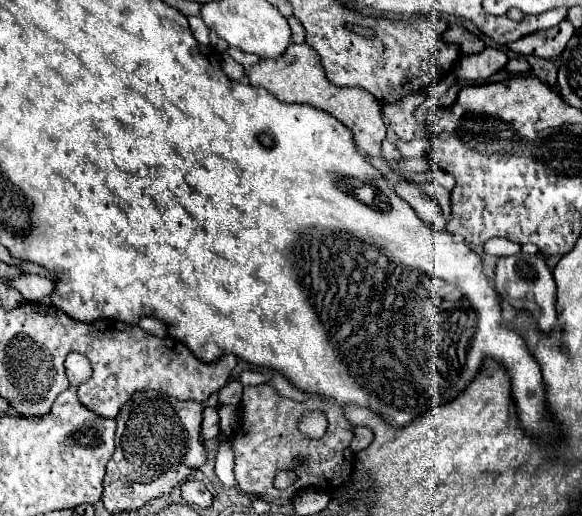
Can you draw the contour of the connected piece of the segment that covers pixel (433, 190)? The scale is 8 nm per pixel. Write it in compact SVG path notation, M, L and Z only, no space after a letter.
M416 183L418 189L426 191L428 197L432 197L444 211L444 217L450 215L450 191L444 189L440 183Z

